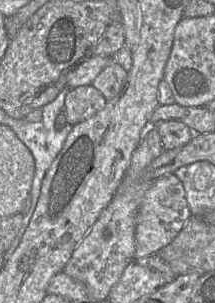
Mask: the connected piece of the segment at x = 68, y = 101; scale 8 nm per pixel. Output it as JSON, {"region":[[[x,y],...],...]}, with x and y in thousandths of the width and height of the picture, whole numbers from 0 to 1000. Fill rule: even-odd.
{"region":[[[428,281],[367,284],[321,297],[298,337],[298,373],[326,413],[437,383],[498,343],[484,317]]]}

